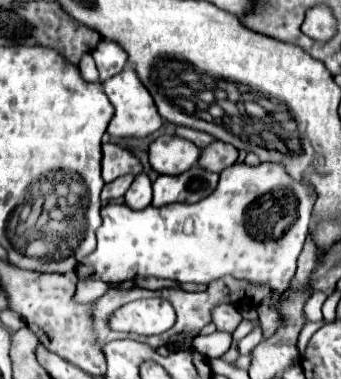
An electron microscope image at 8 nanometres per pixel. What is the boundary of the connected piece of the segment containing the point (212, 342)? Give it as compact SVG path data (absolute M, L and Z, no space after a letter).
M214 332L210 336L196 336L192 342L192 348L198 348L206 358L218 358L218 354L224 354L230 348L232 336L226 332Z

